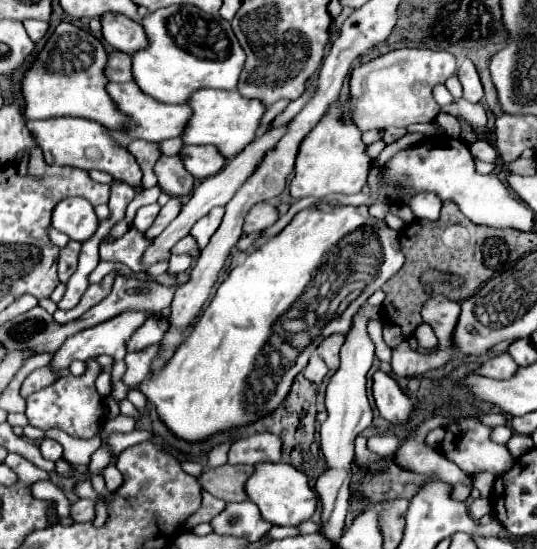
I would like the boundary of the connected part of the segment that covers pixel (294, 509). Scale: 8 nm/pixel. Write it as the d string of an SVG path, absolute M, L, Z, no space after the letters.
M261 463L255 467L255 473L247 479L245 491L249 499L259 507L261 517L271 525L287 525L297 527L299 523L311 519L317 509L317 493L311 491L309 481L303 471L295 469L287 463Z

